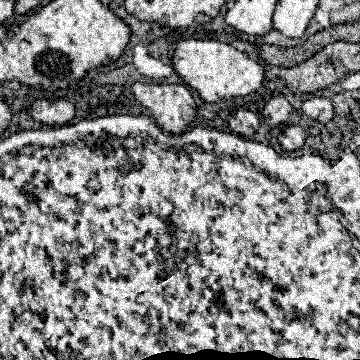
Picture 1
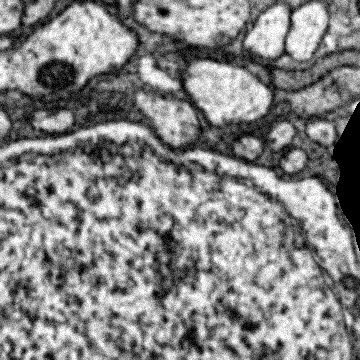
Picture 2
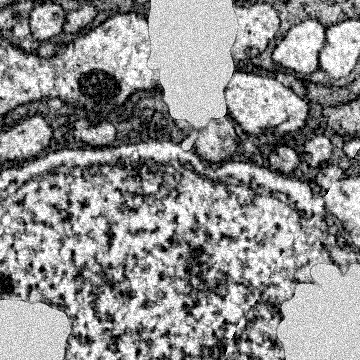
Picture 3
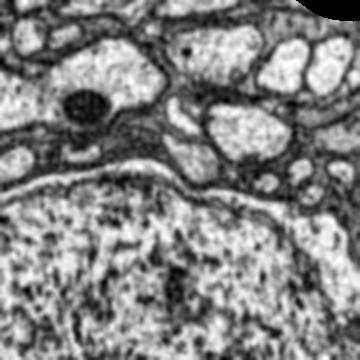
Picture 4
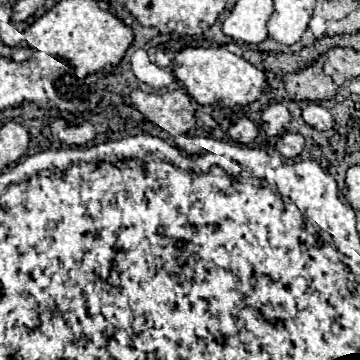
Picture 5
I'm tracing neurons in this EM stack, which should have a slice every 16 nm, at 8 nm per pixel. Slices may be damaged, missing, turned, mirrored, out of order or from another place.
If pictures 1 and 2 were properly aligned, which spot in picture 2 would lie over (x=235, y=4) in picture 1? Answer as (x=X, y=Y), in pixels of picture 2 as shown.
(x=254, y=26)

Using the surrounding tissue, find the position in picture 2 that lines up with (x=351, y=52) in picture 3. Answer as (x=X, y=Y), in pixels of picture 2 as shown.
(x=313, y=35)

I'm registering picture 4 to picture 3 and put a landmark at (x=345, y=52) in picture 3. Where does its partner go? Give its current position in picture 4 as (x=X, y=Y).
(x=332, y=69)

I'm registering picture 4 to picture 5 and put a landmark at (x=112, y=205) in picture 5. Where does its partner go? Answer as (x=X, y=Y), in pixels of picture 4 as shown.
(x=111, y=222)

